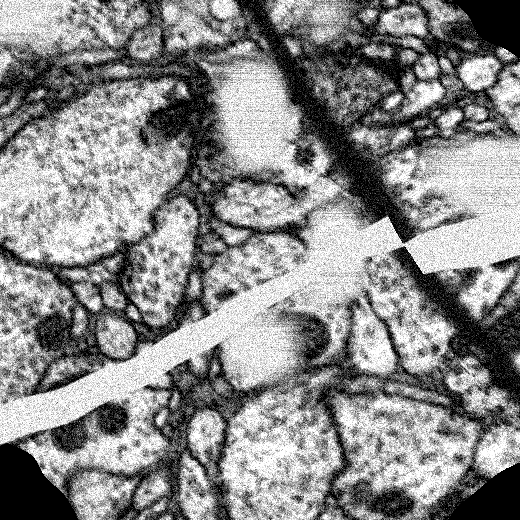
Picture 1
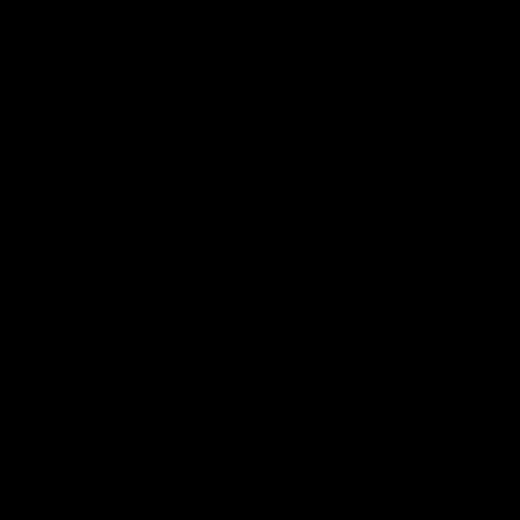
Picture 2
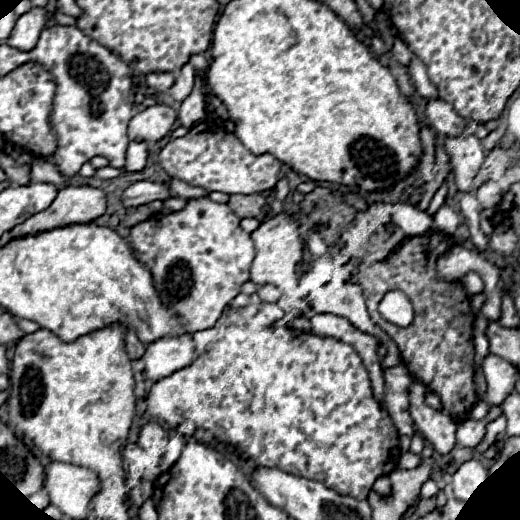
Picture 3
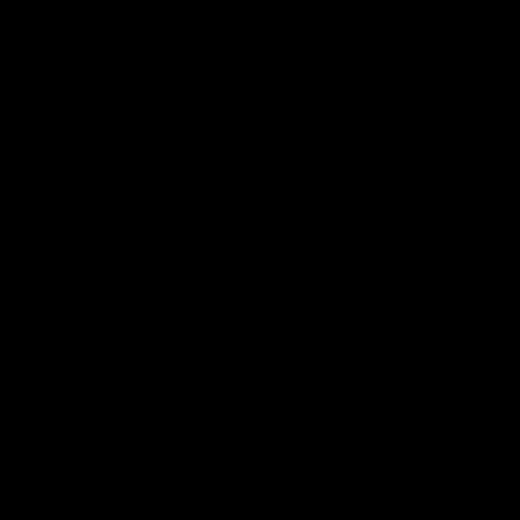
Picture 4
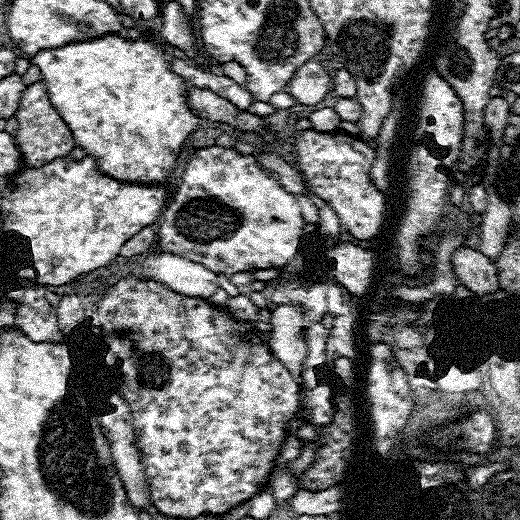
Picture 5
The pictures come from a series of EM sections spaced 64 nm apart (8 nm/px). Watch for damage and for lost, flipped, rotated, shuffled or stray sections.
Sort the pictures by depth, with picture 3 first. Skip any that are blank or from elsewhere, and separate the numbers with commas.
3, 1, 5

